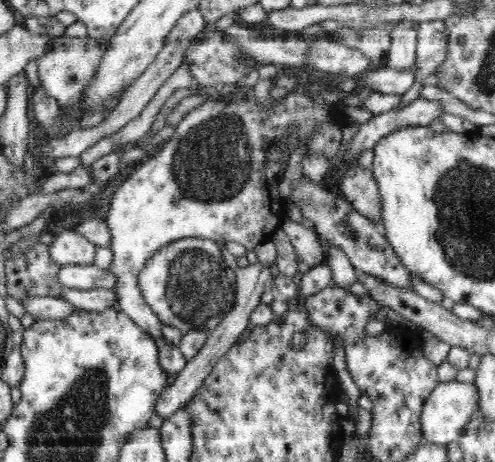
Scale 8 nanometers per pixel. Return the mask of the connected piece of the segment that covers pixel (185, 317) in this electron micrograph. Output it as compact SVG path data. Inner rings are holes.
M182 238L162 246L139 275L139 287L145 303L157 317L180 332L199 328L208 334L214 330L234 304L235 276L221 253L219 243L206 238Z

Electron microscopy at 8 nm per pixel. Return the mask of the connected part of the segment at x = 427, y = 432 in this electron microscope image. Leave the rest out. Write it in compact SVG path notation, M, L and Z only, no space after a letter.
M454 380L438 384L422 406L422 414L420 414L422 436L432 445L456 442L466 432L466 424L472 420L472 414L476 412L479 400L479 392L475 383Z

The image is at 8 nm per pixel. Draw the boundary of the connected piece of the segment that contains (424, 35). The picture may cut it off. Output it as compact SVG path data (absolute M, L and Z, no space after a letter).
M436 20L419 24L417 33L417 68L416 80L412 88L407 90L396 108L402 108L418 98L424 78L434 73L440 64L444 64L448 56L448 37L446 22Z

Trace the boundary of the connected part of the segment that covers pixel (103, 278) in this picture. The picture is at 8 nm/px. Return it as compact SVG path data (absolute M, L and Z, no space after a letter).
M95 264L66 265L58 272L58 282L65 288L77 288L78 290L98 290L108 288L114 291L116 288L116 274L109 270L102 270Z

